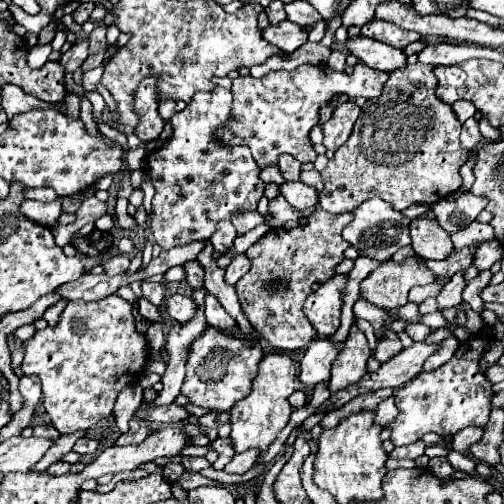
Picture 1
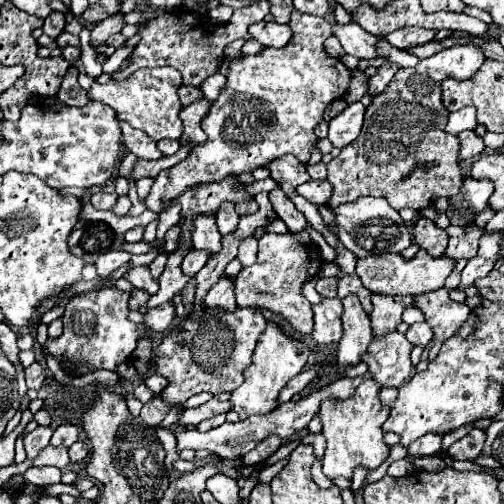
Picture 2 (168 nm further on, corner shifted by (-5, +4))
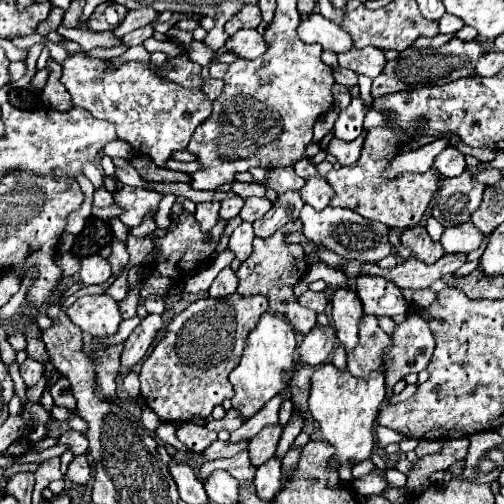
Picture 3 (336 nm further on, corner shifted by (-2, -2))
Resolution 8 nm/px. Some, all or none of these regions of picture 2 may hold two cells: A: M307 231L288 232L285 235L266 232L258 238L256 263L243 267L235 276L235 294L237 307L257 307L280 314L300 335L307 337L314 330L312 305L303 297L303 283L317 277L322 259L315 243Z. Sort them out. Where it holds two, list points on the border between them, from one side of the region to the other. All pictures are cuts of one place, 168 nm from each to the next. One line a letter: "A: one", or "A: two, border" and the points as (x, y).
A: one

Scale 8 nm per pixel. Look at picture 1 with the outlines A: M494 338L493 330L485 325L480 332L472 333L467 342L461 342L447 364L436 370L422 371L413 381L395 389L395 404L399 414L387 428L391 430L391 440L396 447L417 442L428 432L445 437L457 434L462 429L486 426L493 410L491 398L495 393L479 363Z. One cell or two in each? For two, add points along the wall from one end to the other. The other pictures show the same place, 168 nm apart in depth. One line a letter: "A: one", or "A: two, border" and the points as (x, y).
A: one

